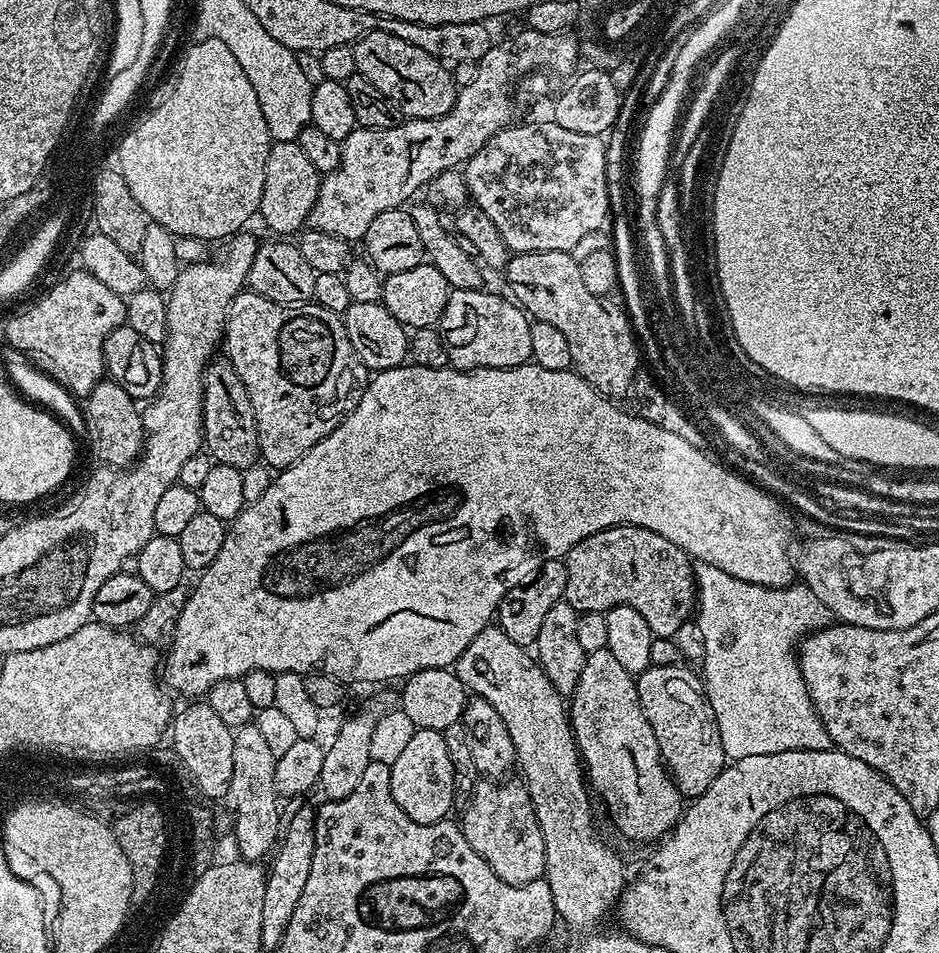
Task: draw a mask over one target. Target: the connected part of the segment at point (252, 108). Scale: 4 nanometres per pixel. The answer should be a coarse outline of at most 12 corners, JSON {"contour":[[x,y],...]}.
{"contour":[[218,38],[120,144],[153,224],[237,235],[274,143]]}

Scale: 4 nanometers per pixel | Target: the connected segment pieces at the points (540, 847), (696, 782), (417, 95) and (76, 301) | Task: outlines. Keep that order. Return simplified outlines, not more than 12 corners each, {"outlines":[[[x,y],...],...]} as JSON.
{"outlines":[[[481,779],[459,825],[510,886],[544,876],[527,788]],[[678,664],[636,676],[660,757],[685,798],[726,766],[704,681]],[[381,31],[351,45],[356,75],[405,117],[437,120],[445,61]],[[77,270],[9,318],[18,350],[73,398],[105,379],[125,297]]]}

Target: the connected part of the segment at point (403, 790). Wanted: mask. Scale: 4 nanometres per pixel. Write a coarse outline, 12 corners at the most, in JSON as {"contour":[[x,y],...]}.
{"contour":[[417,728],[390,790],[414,822],[449,815],[458,789],[443,732]]}

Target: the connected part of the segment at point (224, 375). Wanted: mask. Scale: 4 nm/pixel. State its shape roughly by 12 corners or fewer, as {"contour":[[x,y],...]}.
{"contour":[[227,358],[204,371],[203,447],[241,470],[260,460],[254,406]]}

